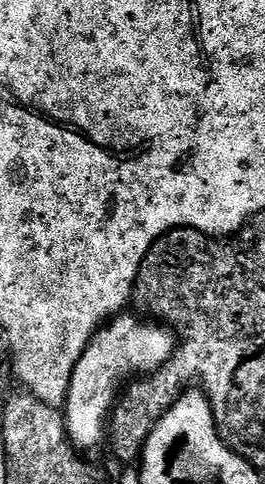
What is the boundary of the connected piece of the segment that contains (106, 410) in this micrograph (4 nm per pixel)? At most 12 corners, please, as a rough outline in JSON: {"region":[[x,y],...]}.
{"region":[[135,314],[96,332],[71,375],[65,431],[102,440],[121,385],[176,351]]}

